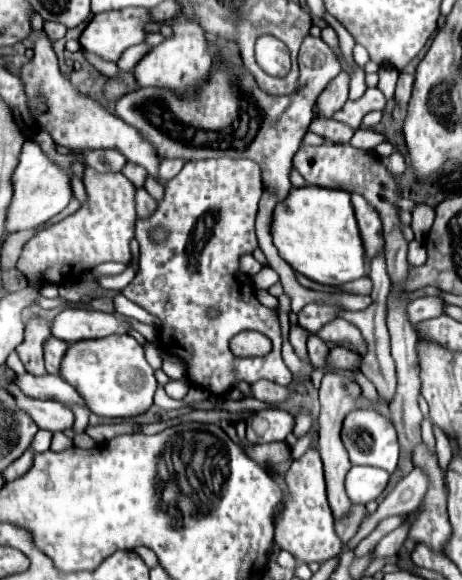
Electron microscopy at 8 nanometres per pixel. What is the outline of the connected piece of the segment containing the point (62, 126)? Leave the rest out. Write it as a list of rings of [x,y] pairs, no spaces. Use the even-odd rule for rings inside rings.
[[[41,32],[41,36],[35,40],[33,46],[33,60],[29,64],[25,64],[19,70],[19,76],[25,84],[25,92],[29,96],[29,106],[33,108],[35,114],[35,126],[37,128],[45,128],[49,130],[49,134],[53,136],[53,140],[65,148],[71,148],[75,152],[81,152],[85,148],[97,150],[97,148],[115,148],[119,150],[129,162],[143,166],[149,176],[153,176],[155,180],[159,178],[159,164],[161,164],[161,156],[157,154],[155,146],[131,124],[123,122],[121,118],[117,118],[115,114],[107,112],[97,100],[89,98],[89,96],[81,96],[67,78],[63,78],[63,74],[59,72],[59,64],[57,64],[57,56],[53,52],[53,46],[49,42],[49,38]],[[37,96],[43,96],[47,100],[47,114],[39,114],[35,110],[37,104]]]

